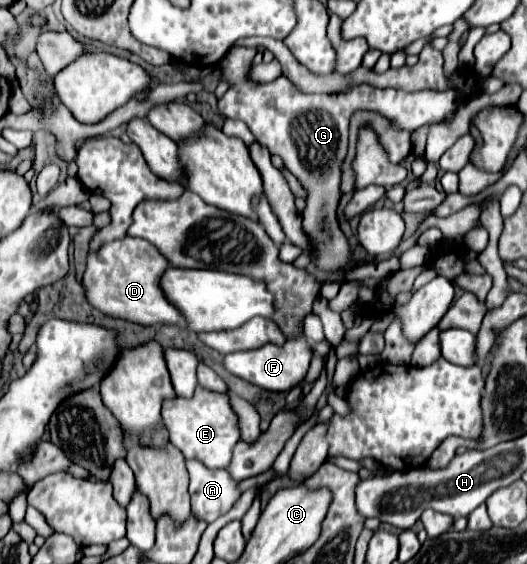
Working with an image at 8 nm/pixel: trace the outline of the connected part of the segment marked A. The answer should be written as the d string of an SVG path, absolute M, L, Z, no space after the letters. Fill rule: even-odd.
M186 460L190 474L192 512L204 522L214 522L226 514L242 496L240 482L232 480L226 470L210 470L196 460Z

